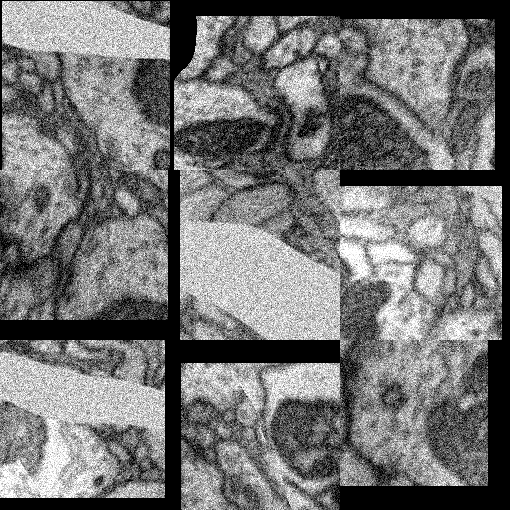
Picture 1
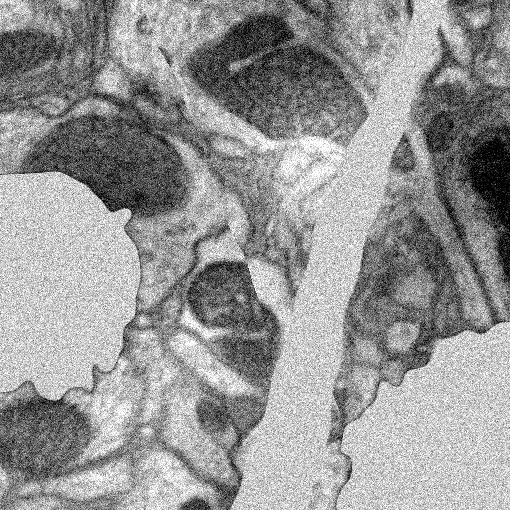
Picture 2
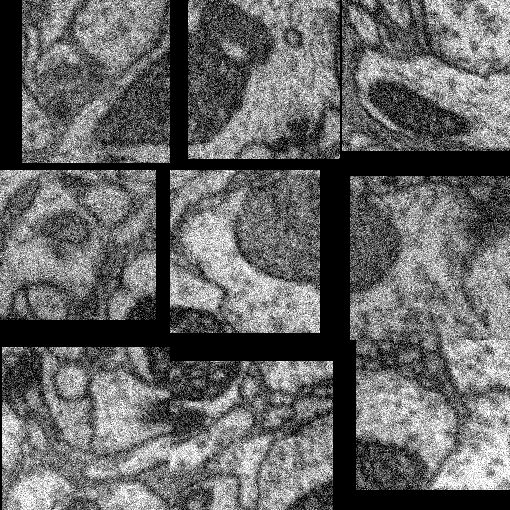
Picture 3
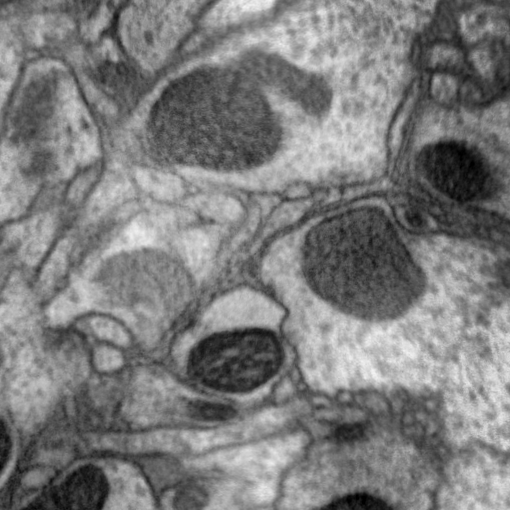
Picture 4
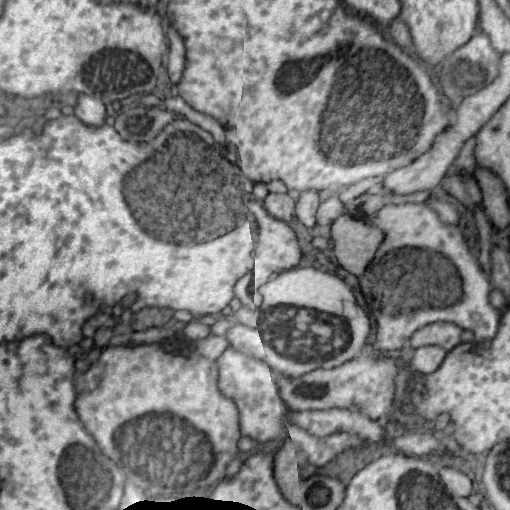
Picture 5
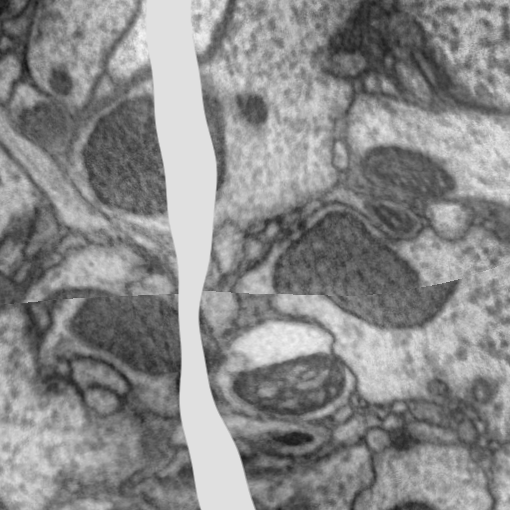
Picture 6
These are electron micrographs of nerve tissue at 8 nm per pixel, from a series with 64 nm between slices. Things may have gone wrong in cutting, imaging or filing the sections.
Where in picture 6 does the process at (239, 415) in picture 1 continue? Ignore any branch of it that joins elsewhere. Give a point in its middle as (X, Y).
(341, 417)

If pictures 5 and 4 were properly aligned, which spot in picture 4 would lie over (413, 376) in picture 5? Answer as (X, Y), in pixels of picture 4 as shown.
(117, 377)

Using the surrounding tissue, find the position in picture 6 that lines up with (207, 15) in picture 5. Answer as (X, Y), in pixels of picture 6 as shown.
(315, 94)

